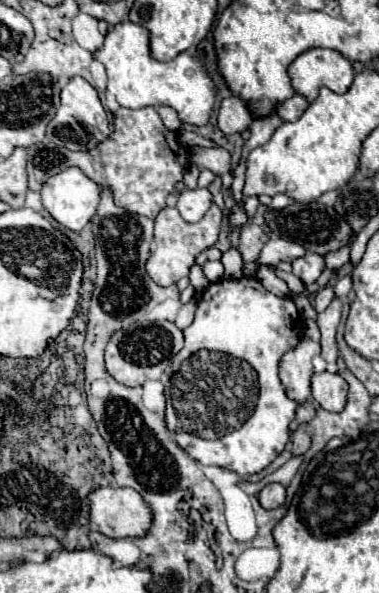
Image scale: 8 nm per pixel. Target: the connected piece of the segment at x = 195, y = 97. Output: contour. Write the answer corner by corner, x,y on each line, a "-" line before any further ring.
131,21
117,23
109,27
101,49
93,57
107,69
107,91
115,95
121,107
139,109
139,107
159,107
171,105
183,123
205,125
213,109
215,85
211,79
205,79
205,71
199,71
199,61
189,53
181,53
175,61
155,61
149,53
149,31

